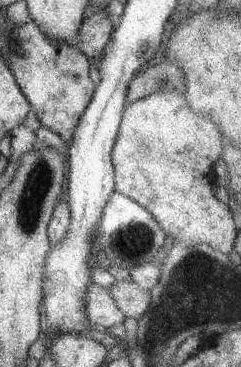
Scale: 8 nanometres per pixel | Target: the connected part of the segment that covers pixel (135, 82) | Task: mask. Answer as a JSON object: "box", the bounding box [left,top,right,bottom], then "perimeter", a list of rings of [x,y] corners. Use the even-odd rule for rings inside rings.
{"box":[126,58,186,103],"perimeter":[[[165,58],[161,63],[148,67],[131,78],[126,91],[126,103],[146,98],[167,85],[182,94],[186,88],[183,70],[175,60]]]}

